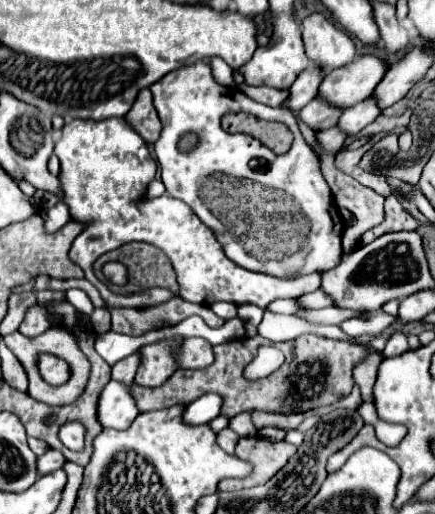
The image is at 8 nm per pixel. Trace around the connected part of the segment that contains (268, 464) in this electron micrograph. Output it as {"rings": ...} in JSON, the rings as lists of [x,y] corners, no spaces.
{"rings":[[[261,437],[239,439],[235,447],[235,454],[243,457],[243,461],[249,461],[253,465],[253,471],[251,471],[251,475],[243,477],[243,479],[221,481],[219,491],[237,491],[243,487],[255,487],[255,485],[267,483],[295,453],[293,447],[295,445],[291,445],[291,449],[287,449],[287,441],[269,443]]]}

